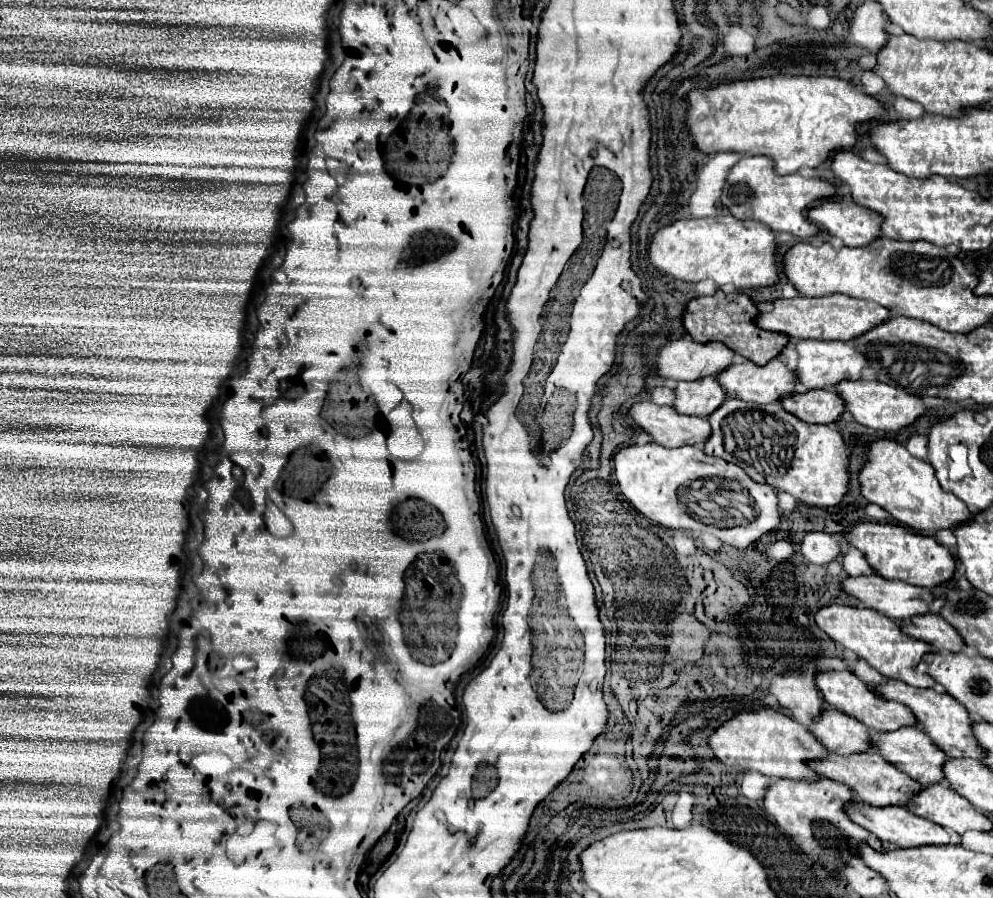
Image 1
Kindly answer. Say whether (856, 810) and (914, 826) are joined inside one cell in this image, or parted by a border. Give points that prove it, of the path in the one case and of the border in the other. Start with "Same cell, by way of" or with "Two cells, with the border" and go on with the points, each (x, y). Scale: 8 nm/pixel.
Same cell, by way of (873, 813), (910, 832)

